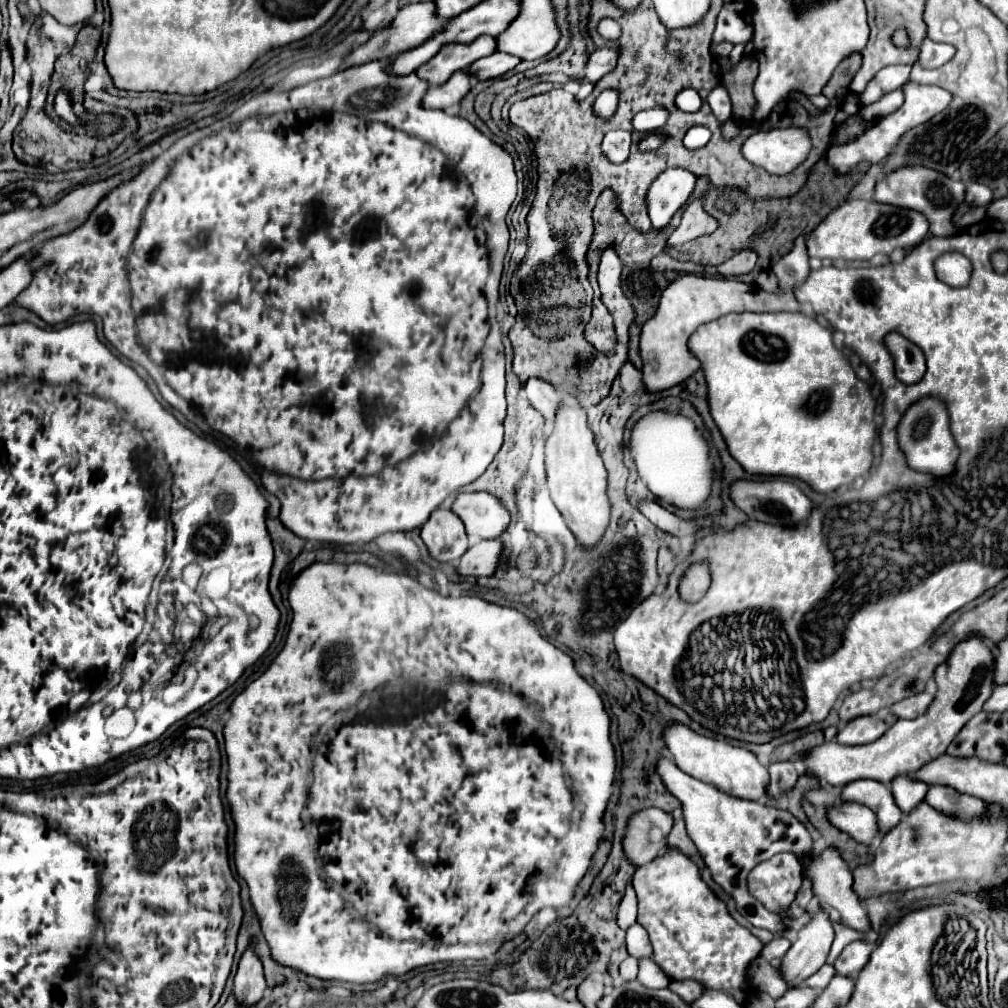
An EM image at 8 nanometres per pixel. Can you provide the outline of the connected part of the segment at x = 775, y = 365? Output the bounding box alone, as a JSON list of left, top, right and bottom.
[689,313,877,493]

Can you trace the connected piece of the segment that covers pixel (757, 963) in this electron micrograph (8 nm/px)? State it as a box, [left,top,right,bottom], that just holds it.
[747,956,788,999]

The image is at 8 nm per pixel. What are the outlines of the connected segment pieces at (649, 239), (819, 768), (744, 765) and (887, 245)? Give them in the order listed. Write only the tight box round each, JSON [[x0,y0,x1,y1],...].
[[587,191,671,367],[807,633,995,787],[665,725,769,801],[807,199,929,261]]

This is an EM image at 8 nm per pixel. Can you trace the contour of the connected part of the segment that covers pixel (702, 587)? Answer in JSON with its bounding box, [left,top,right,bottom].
[679,563,711,601]

